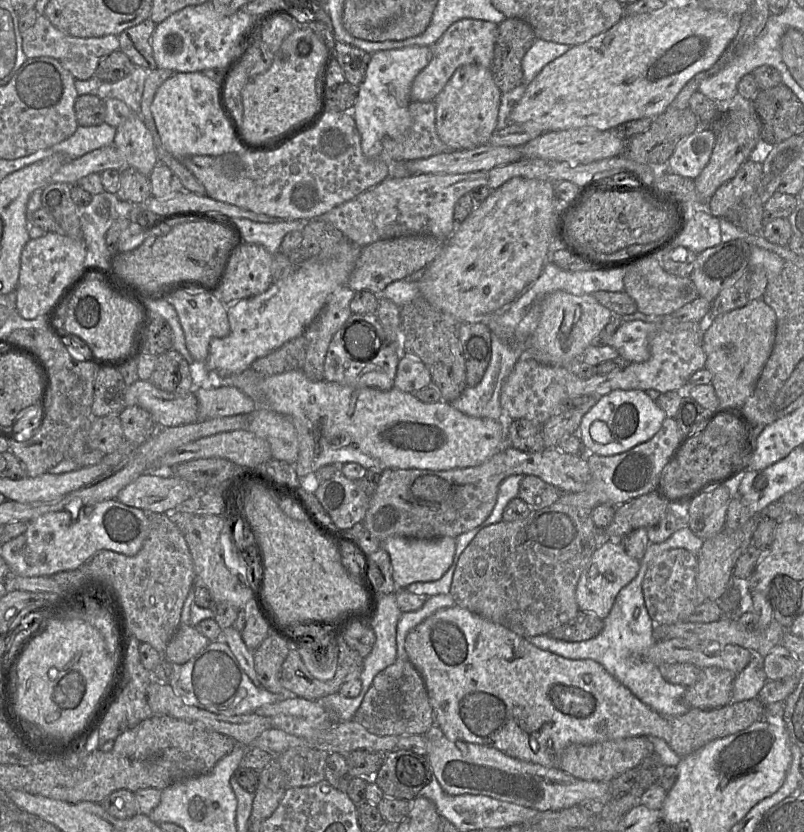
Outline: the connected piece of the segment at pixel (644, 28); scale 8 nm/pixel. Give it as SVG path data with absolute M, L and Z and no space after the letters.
M664 4L662 8L649 13L633 16L623 15L623 17L610 29L592 37L582 44L570 46L567 52L546 64L528 85L522 98L512 110L510 122L535 122L540 124L545 132L548 132L576 129L587 126L599 130L610 130L617 129L619 126L632 120L655 118L666 110L689 80L691 80L696 74L709 69L715 64L737 35L741 26L741 19L742 18L738 16L730 16L718 11L708 10L699 7L698 5L690 4L684 7L674 7Z

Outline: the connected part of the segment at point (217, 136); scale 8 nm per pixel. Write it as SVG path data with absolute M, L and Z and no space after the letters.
M177 72L156 92L151 112L162 143L174 157L235 153L236 135L221 102L219 85L202 72Z

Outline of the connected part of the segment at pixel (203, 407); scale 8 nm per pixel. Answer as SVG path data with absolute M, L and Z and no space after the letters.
M197 386L193 391L198 401L198 420L250 414L256 409L254 401L236 387Z

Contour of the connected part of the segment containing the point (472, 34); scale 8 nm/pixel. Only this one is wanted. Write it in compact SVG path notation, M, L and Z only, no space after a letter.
M465 18L453 23L432 47L432 57L427 66L414 79L411 102L434 101L454 72L463 65L476 64L492 67L498 25L485 20Z

